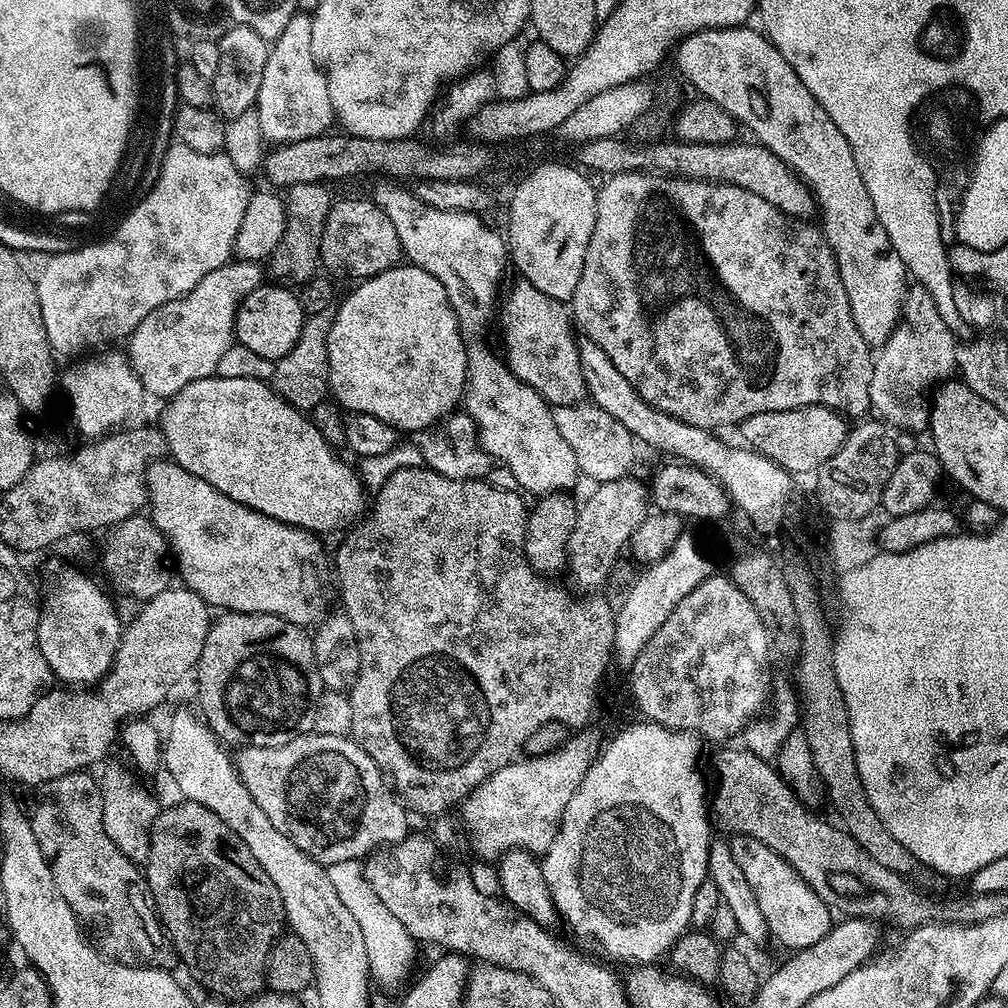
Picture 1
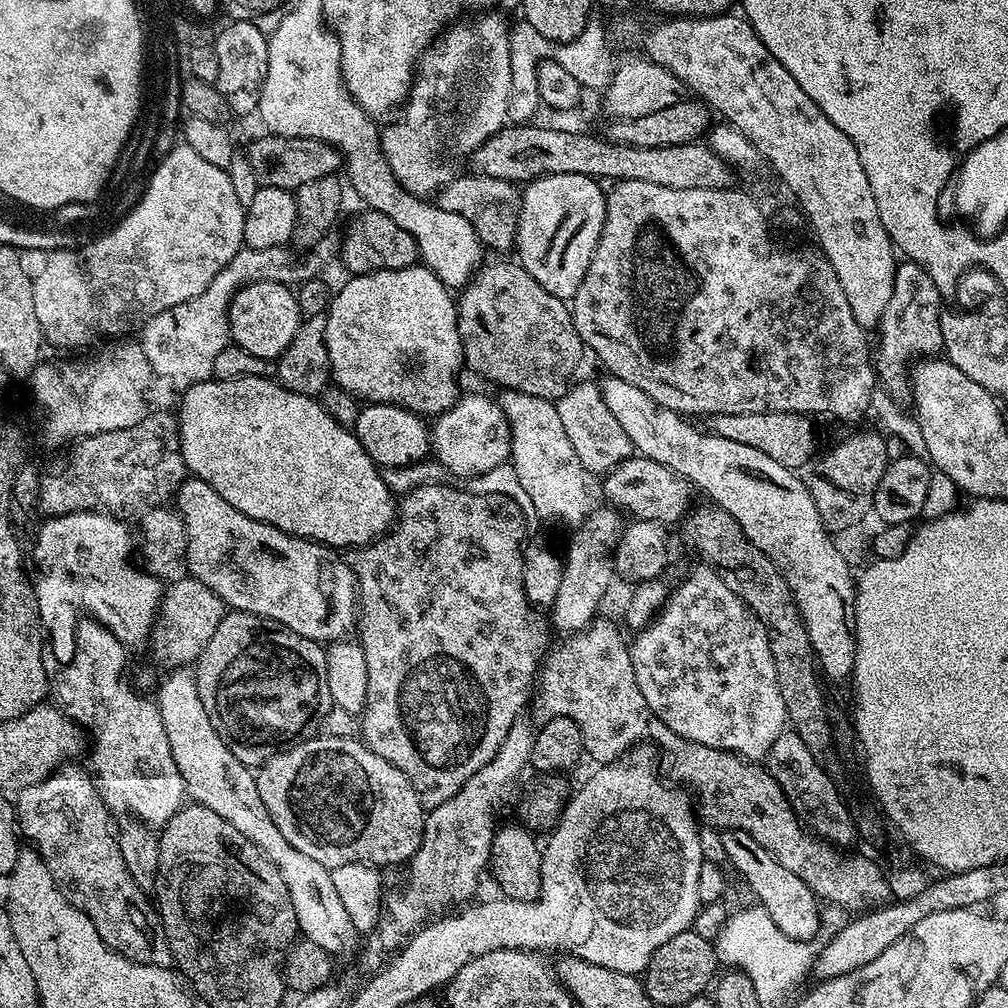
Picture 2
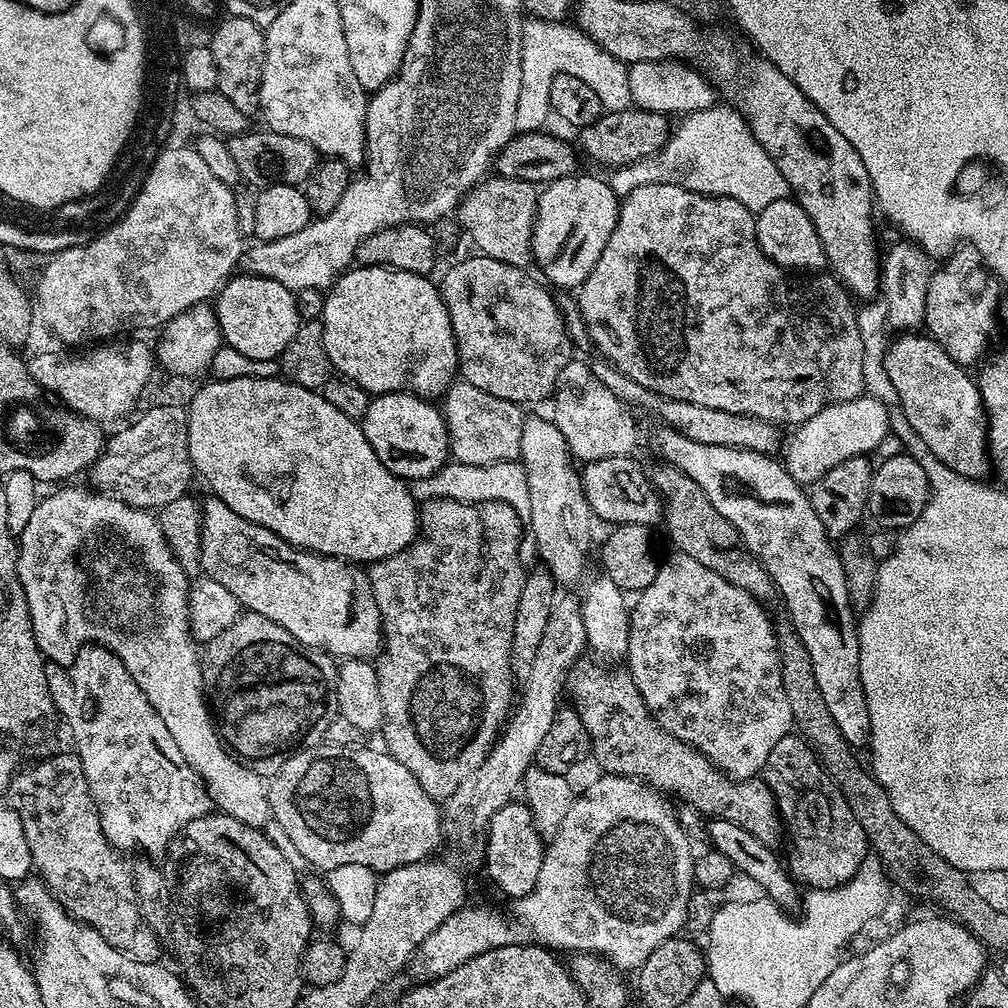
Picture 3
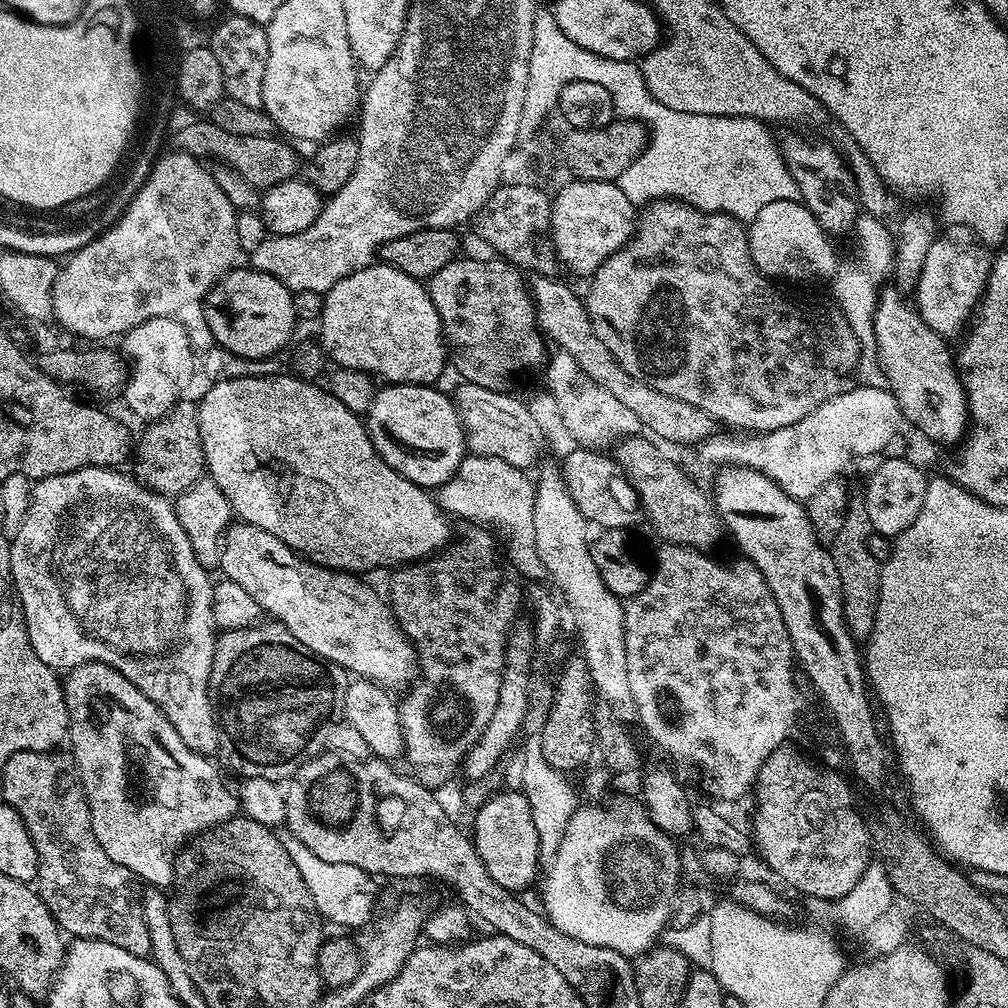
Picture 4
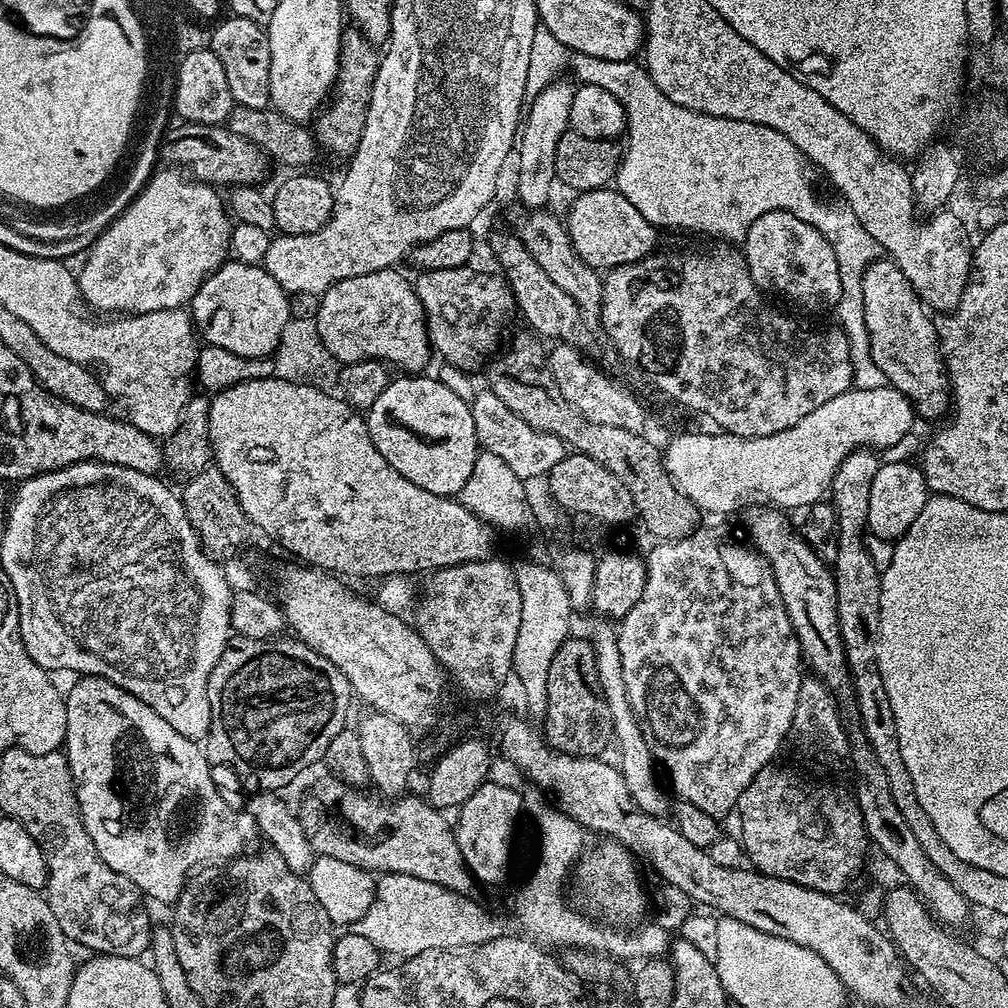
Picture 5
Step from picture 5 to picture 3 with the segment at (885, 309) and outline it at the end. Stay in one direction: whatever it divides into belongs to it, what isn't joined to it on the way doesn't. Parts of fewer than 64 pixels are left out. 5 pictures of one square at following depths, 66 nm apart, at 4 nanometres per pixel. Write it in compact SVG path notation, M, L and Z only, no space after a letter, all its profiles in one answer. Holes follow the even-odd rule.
M915 331L903 333L904 340L893 339L885 354L886 371L897 390L898 408L904 412L910 426L918 432L919 437L926 442L927 455L933 456L937 465L954 470L971 480L983 481L990 472L990 457L988 455L988 418L984 414L984 403L980 397L980 388L970 375L969 369L963 364L954 362L950 354L937 340L927 334L921 336Z

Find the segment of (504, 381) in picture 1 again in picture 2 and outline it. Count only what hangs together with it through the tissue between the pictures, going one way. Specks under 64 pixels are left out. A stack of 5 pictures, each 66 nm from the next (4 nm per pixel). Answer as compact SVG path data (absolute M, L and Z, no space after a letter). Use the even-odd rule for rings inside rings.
M504 390L499 394L498 408L508 420L512 435L510 463L533 503L533 513L556 524L579 526L590 511L589 477L582 462L578 462L578 454L574 454L574 446L570 446L570 438L566 438L566 430L562 430L562 418L558 418L555 403L521 392Z

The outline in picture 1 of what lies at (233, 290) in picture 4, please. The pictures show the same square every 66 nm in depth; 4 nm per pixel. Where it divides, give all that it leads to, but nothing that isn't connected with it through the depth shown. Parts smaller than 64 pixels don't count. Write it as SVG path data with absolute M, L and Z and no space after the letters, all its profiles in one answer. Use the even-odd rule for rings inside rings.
M265 282L259 288L250 290L236 311L235 343L250 346L262 358L270 358L274 362L280 360L288 350L298 342L298 334L302 334L305 314L300 305L299 295L291 287L280 282Z

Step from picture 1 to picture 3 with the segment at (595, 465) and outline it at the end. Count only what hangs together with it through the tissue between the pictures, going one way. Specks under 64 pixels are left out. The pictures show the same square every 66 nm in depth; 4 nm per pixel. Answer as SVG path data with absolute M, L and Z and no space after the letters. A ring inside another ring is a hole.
M573 362L564 367L562 374L558 374L551 404L550 419L558 426L562 438L566 438L566 446L577 461L633 455L632 447L636 444L636 422L631 416L633 413L617 396L610 394L602 382L598 382L587 363Z

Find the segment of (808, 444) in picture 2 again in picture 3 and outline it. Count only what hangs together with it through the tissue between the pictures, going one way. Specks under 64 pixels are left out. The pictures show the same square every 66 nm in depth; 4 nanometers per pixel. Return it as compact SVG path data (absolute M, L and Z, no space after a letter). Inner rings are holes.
M600 358L597 361L597 364L591 365L592 373L598 378L598 382L602 382L602 386L606 386L606 390L610 390L610 394L633 409L641 408L642 411L657 416L661 425L673 428L678 434L686 434L686 438L691 438L694 442L706 442L708 446L741 448L763 456L772 456L781 451L781 429L768 420L750 414L730 414L726 410L714 410L714 406L698 406L698 402L666 400L654 390L646 390L646 386L638 386L634 378L626 378L626 374L619 372L607 360Z

